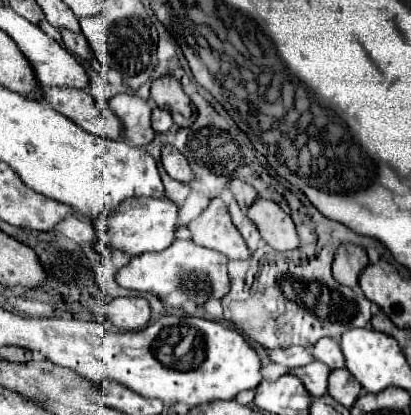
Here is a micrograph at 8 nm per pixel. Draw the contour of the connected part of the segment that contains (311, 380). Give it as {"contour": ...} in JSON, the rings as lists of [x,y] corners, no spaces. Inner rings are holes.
{"contour":[[[309,363],[307,367],[297,367],[297,369],[289,369],[289,375],[295,375],[297,379],[303,381],[305,389],[309,395],[313,395],[313,399],[321,397],[327,393],[327,379],[329,379],[331,369],[323,363]]]}

